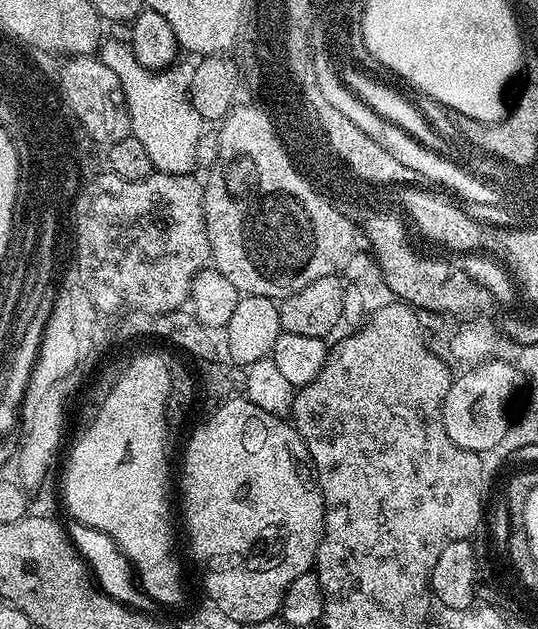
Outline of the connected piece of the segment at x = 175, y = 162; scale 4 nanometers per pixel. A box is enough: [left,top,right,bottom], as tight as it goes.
[98,38,204,175]

